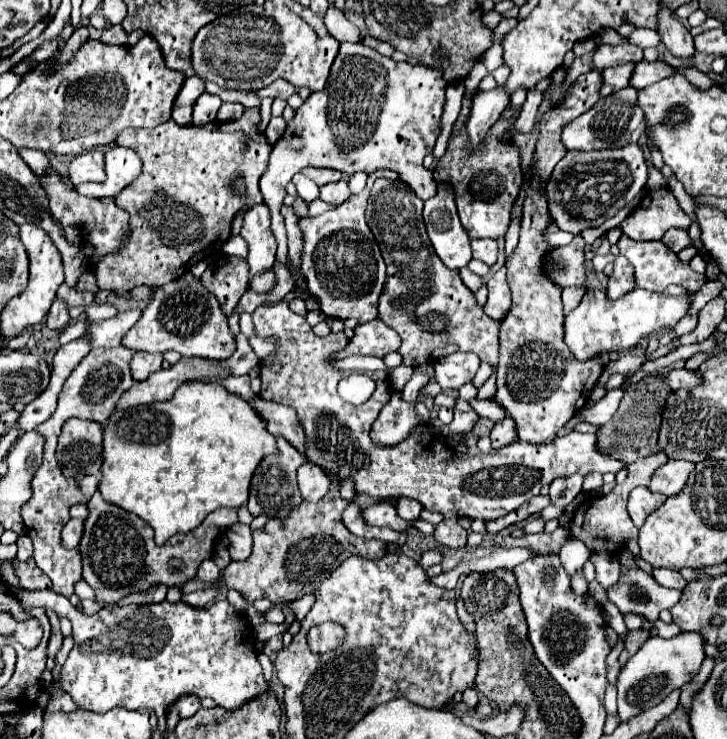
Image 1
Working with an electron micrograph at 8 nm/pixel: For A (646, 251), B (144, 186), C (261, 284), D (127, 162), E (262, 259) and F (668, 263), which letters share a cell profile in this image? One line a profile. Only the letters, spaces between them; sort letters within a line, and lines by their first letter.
A F
B
C
D
E

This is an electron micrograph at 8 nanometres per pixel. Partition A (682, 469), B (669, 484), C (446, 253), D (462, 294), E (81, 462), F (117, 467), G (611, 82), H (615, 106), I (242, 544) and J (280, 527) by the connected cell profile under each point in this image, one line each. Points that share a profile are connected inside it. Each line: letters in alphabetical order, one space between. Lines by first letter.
A B
C
D
E
F
G
H
I
J

